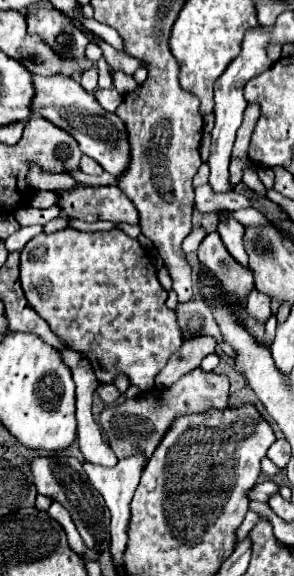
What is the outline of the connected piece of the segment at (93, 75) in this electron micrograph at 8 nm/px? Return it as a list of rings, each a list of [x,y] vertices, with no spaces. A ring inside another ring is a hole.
[[[92,66],[88,72],[84,72],[84,74],[82,74],[82,78],[80,78],[80,84],[82,84],[82,88],[84,88],[84,90],[94,92],[94,90],[98,88],[98,68],[96,68],[96,66]]]

